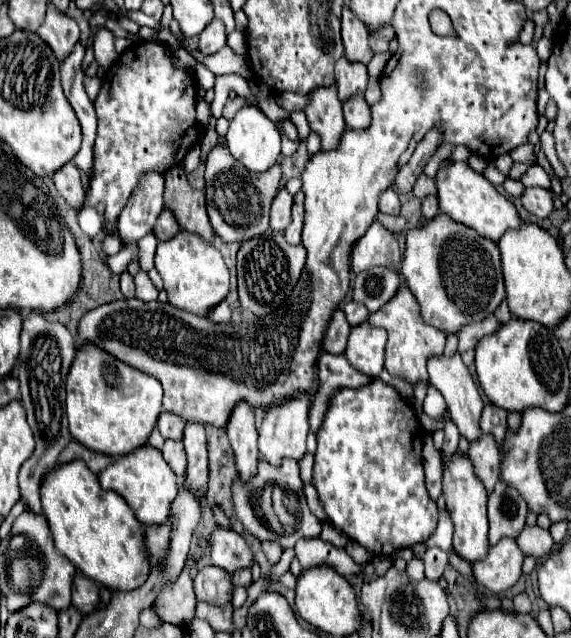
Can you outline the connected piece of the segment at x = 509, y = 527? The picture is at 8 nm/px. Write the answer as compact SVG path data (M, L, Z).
M502 479L496 481L494 491L488 495L488 521L490 521L490 545L502 537L516 539L526 525L528 505L524 497Z

